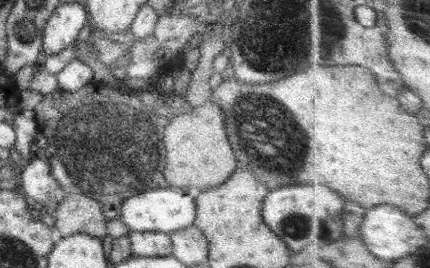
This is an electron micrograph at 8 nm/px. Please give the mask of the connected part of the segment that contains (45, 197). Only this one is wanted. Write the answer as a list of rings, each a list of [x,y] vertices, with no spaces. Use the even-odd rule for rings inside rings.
[[[32,157],[30,163],[20,172],[20,190],[31,203],[44,209],[52,209],[67,193],[50,172],[48,160]]]

